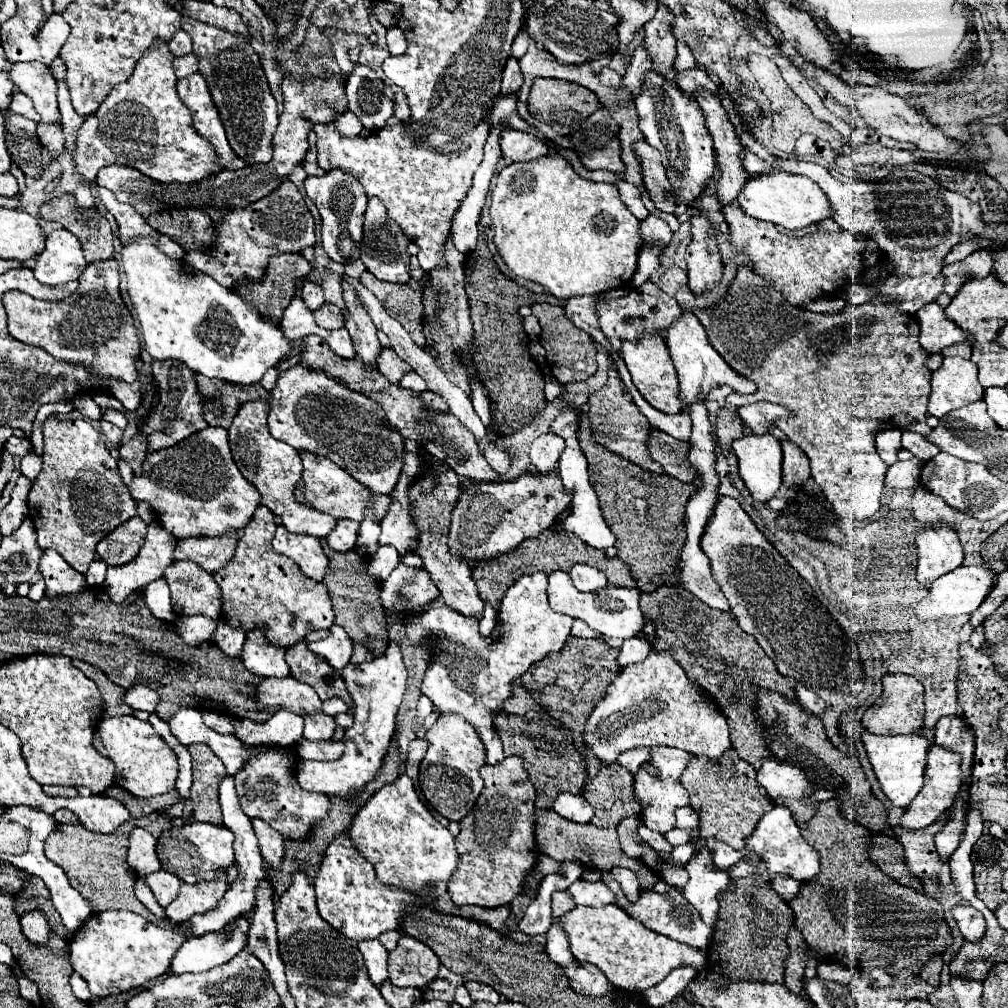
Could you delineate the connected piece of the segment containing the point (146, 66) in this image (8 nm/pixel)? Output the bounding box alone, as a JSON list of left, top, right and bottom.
[73,42,223,206]

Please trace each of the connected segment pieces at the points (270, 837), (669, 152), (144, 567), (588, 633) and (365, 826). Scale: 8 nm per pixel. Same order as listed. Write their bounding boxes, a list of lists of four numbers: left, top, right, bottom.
[[251,818,285,870],[635,70,717,204],[103,522,177,604],[573,620,599,638],[349,774,459,896]]

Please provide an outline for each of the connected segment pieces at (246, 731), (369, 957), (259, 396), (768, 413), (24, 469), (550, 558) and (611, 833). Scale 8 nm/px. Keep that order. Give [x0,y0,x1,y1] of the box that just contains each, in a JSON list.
[[233,710,303,746],[357,940,387,986],[197,374,269,428],[737,402,791,434],[19,448,43,482],[473,530,635,612],[535,810,657,890]]

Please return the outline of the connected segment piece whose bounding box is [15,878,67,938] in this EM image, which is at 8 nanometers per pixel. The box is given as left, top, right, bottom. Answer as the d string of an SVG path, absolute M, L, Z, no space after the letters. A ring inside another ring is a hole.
M29 878L25 888L15 896L15 904L17 904L19 914L25 914L27 910L37 910L37 908L43 910L45 916L49 918L49 924L53 926L51 930L57 932L59 936L67 938L67 928L63 926L53 902L51 902L51 894L41 878Z

